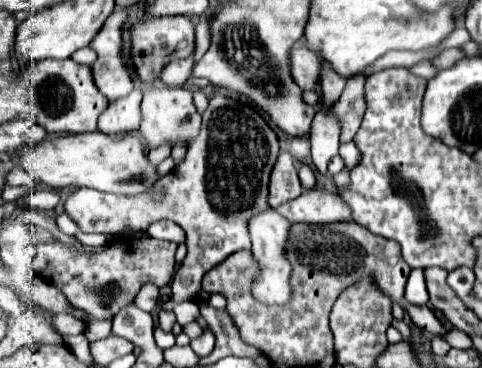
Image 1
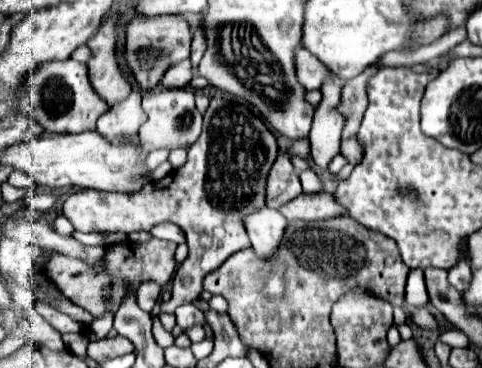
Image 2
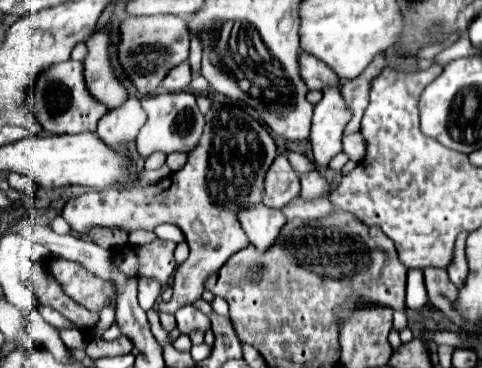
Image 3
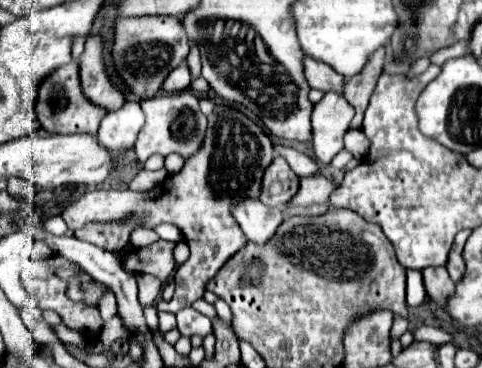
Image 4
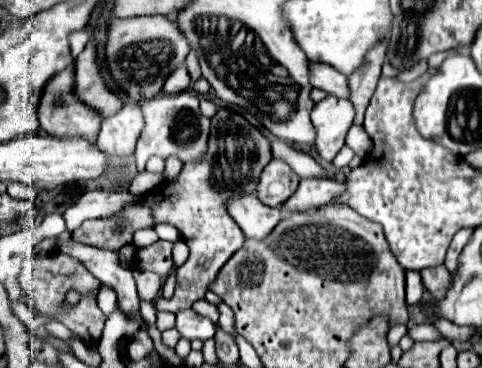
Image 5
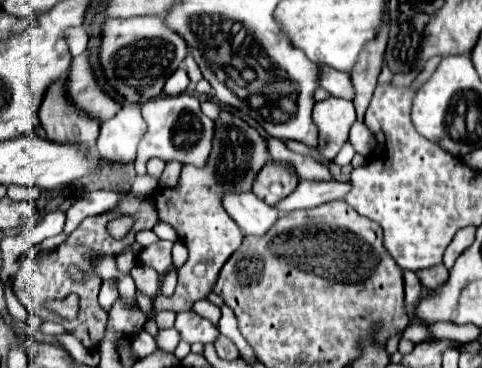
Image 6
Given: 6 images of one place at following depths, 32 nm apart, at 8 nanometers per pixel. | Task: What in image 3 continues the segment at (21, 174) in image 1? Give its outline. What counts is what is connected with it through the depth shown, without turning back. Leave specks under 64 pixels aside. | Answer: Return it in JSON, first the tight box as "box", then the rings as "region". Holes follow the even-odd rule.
{"box":[8,172,36,200],"region":[[[12,172],[12,174],[8,176],[8,184],[10,184],[12,188],[16,188],[16,190],[22,190],[28,200],[32,200],[32,196],[36,194],[36,186],[34,186],[26,176],[20,176],[20,174],[16,174],[16,172]]]}

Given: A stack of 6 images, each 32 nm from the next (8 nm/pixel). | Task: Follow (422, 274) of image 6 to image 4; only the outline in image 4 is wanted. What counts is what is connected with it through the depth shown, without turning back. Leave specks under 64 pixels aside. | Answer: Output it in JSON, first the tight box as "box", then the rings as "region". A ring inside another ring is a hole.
{"box":[422,266,454,310],"region":[[[444,266],[424,268],[422,274],[424,274],[424,286],[426,286],[426,292],[428,292],[428,298],[438,308],[444,310],[444,304],[448,304],[448,296],[452,294],[452,288],[454,288],[454,282],[450,280],[446,268]]]}

